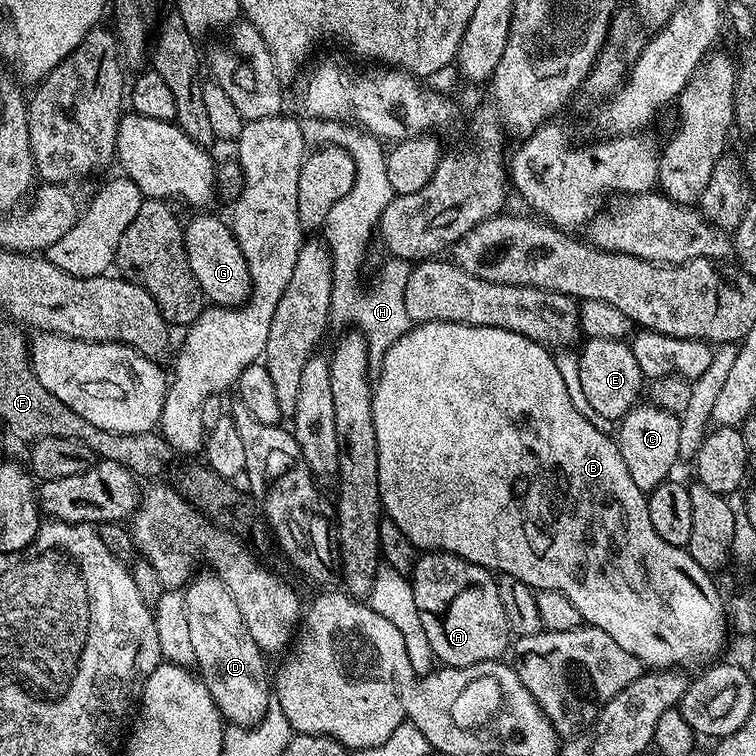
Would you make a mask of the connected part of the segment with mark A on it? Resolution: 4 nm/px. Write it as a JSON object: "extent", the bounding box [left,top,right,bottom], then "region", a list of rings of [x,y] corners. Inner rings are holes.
{"extent":[410,550,512,668],"region":[[[428,550],[415,557],[415,564],[412,567],[410,579],[412,581],[412,589],[414,590],[414,606],[418,606],[418,618],[422,618],[422,630],[426,630],[426,642],[430,642],[432,655],[441,665],[449,668],[469,668],[475,664],[481,664],[482,662],[499,661],[501,657],[503,657],[500,655],[502,655],[503,652],[507,653],[509,651],[512,635],[508,623],[506,622],[506,614],[502,610],[502,598],[499,597],[497,577],[489,572],[487,568],[478,566],[466,558],[455,556],[449,552],[434,552]]]}

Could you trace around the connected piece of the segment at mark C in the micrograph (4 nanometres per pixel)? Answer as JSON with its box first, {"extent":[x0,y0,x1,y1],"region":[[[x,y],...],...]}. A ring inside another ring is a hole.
{"extent":[615,402,680,494],"region":[[[650,402],[637,403],[636,407],[624,415],[619,421],[620,433],[615,433],[616,445],[620,448],[622,462],[626,462],[626,470],[630,470],[630,479],[634,486],[645,494],[652,492],[664,480],[673,475],[672,467],[678,464],[678,430],[680,417],[654,406]]]}

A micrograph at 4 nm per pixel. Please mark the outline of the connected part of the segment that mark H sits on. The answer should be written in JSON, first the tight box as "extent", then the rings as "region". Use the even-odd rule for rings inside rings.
{"extent":[303,118,413,366],"region":[[[308,118],[303,121],[304,139],[312,146],[336,145],[344,148],[354,158],[356,167],[356,177],[354,186],[350,188],[350,194],[334,204],[334,210],[326,218],[322,229],[322,239],[328,246],[328,253],[332,255],[332,297],[330,298],[331,323],[348,324],[355,331],[363,332],[364,341],[368,343],[369,365],[379,366],[384,361],[388,347],[394,342],[398,342],[400,336],[404,336],[408,329],[413,327],[412,319],[406,314],[406,278],[410,271],[409,261],[395,258],[385,259],[384,269],[376,276],[376,281],[368,289],[360,288],[360,271],[364,268],[364,255],[368,252],[368,243],[372,236],[377,235],[380,219],[386,210],[386,206],[394,195],[390,186],[390,178],[386,178],[386,155],[385,147],[375,136],[369,135],[363,128],[357,128],[350,124],[345,124],[343,120],[318,120]]]}

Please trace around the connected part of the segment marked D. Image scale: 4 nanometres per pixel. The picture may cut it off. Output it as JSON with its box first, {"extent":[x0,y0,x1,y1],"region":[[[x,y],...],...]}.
{"extent":[183,574,270,728],"region":[[[215,574],[207,575],[193,575],[183,589],[195,667],[225,721],[253,728],[267,714],[270,705],[270,684],[264,681],[265,657],[254,638],[250,638],[250,630],[246,630],[246,622],[242,622],[238,602],[234,602],[230,590]]]}

